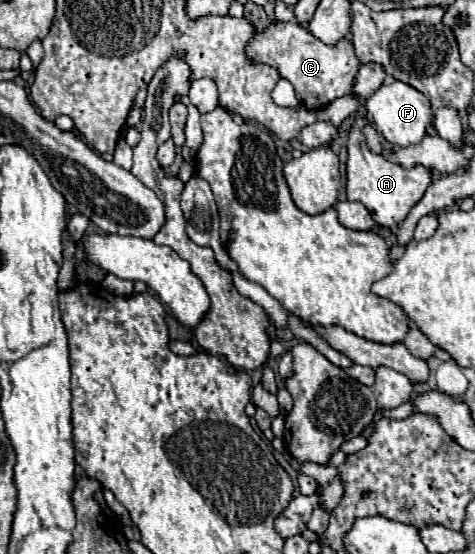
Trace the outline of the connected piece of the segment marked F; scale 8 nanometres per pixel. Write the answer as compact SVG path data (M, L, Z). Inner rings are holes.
M392 82L390 86L380 86L374 92L374 96L366 102L366 110L368 110L368 116L374 120L378 132L388 142L398 144L402 148L422 142L428 126L434 120L434 110L432 110L430 100L426 100L426 96L422 96L422 92L418 92L416 88L410 88L410 84L402 84L402 82Z

